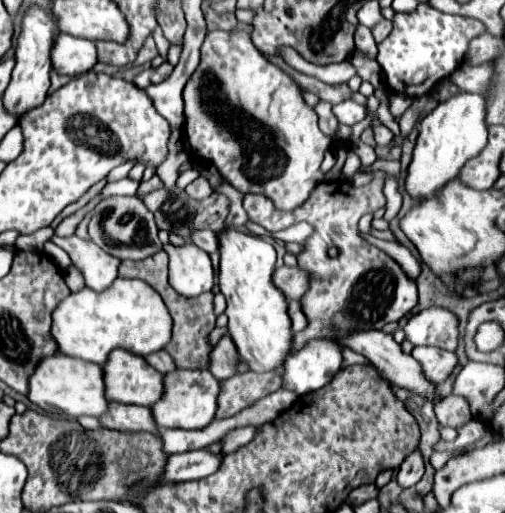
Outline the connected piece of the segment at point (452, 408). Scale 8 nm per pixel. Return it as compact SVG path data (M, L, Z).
M448 394L436 402L436 416L442 426L452 426L452 428L458 428L468 418L472 418L468 402L456 394Z

